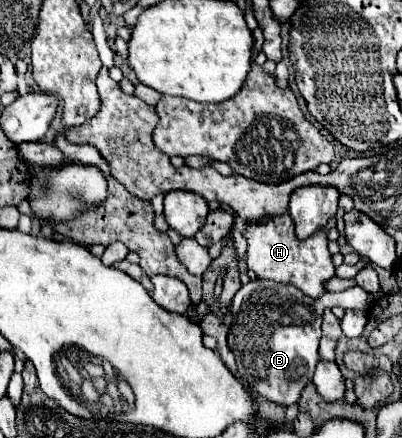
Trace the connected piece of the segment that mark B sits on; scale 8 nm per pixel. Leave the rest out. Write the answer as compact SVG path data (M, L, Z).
M252 280L244 284L230 306L230 332L228 346L236 356L238 372L254 392L270 402L292 406L300 400L300 392L312 380L318 364L318 342L322 336L322 312L324 308L364 308L364 290L360 286L328 292L318 300L312 300L296 286L280 284L274 280Z

